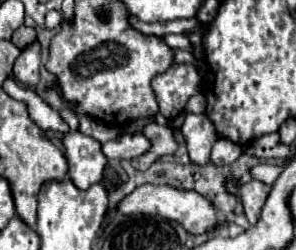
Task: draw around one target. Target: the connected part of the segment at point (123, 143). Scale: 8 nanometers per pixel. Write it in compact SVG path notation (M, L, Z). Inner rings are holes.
M133 133L133 135L121 135L113 141L107 141L101 145L101 151L105 153L105 157L123 161L123 159L133 159L141 153L145 153L149 149L149 141L141 135L141 133Z

